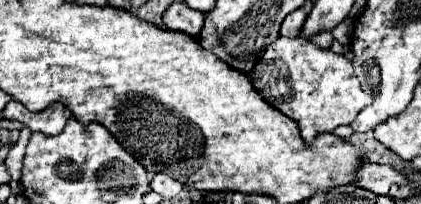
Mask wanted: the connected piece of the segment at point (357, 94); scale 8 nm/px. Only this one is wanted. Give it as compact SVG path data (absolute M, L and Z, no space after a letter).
M281 36L269 46L261 62L249 72L249 80L271 106L299 124L299 132L307 144L311 144L317 134L333 132L341 124L351 124L355 116L373 102L373 96L361 90L353 66L345 56L323 50L301 36Z

